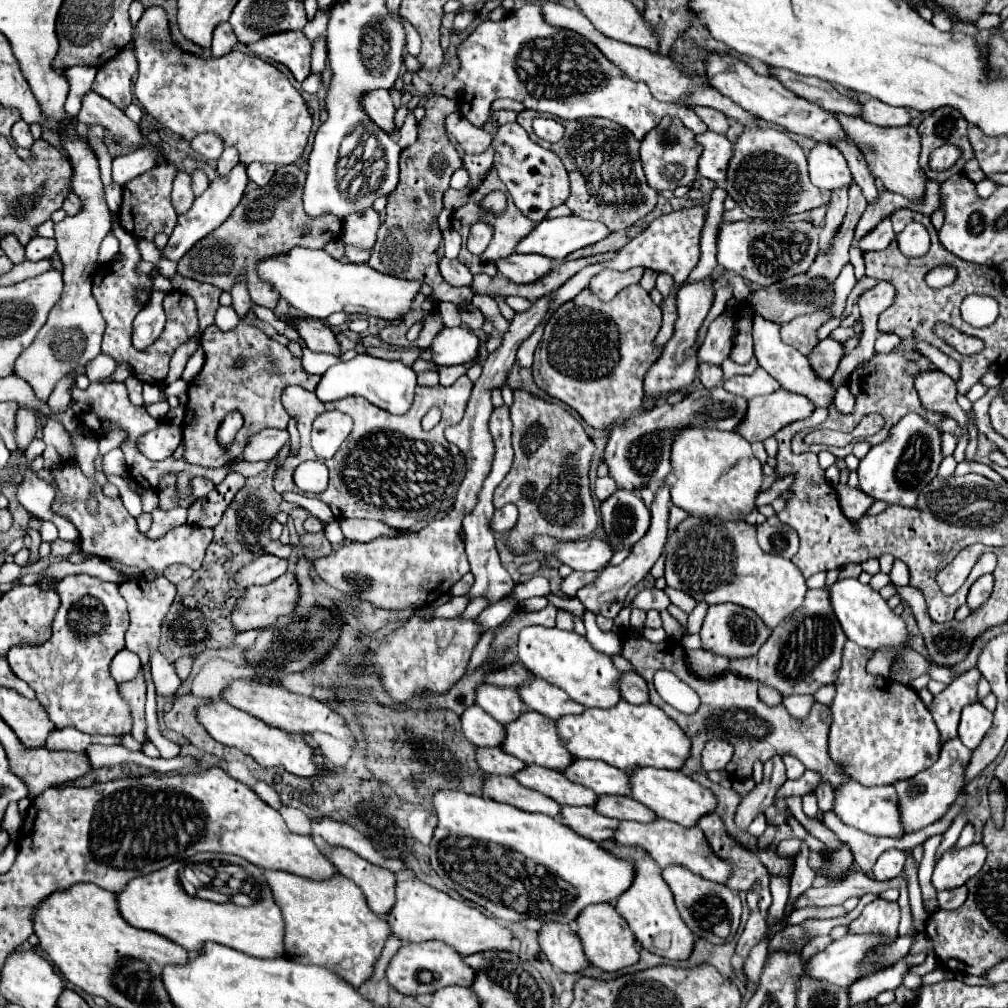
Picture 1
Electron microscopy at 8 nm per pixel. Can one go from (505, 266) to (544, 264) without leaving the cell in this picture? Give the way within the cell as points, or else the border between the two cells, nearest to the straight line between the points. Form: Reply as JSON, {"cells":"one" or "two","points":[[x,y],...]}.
{"cells":"one","points":[[507,267]]}

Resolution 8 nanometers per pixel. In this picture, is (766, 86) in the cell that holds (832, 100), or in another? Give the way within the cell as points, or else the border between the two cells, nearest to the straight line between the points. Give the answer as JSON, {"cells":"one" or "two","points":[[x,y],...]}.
{"cells":"two","points":[[769,74],[778,81],[781,81],[784,87],[792,90],[796,95],[836,114]]}

